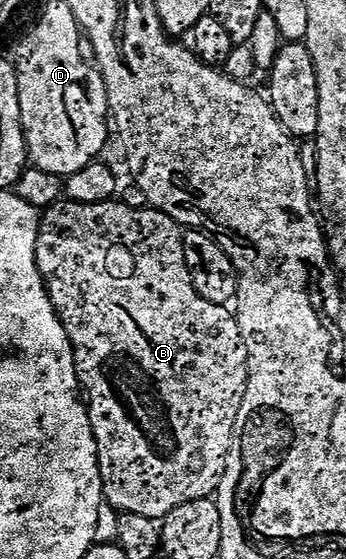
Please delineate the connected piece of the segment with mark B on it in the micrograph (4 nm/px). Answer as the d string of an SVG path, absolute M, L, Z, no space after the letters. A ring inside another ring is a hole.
M68 200L65 206L53 205L47 211L49 214L43 215L40 223L36 263L40 266L40 274L52 297L52 303L56 305L60 323L66 328L68 339L75 349L83 389L120 390L116 398L101 400L100 415L97 413L94 418L96 443L100 453L100 475L104 478L104 501L109 507L112 505L116 512L164 520L167 514L174 513L180 505L191 507L201 500L211 499L219 487L223 473L226 472L227 458L238 442L238 423L242 418L248 387L248 346L236 323L235 313L228 306L219 306L206 300L198 292L186 264L185 231L181 226L162 210L139 210L136 206L127 206L120 201L82 203Z

